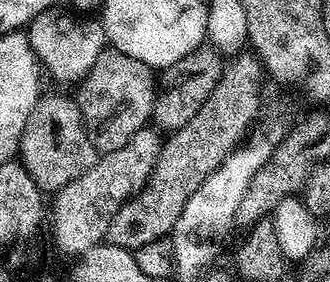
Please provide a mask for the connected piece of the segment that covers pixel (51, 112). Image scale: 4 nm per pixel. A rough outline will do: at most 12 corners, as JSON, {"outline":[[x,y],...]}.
{"outline":[[40,94],[17,159],[44,193],[97,158],[79,107]]}

